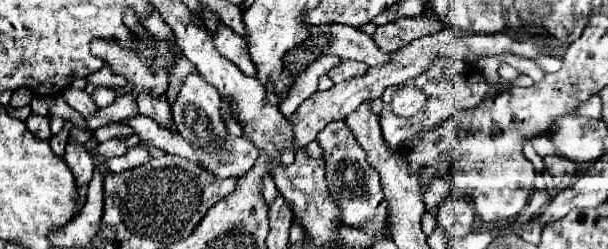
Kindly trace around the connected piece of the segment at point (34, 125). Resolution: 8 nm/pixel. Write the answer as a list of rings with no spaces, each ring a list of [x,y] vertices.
[[[31,113],[31,115],[25,119],[25,125],[27,125],[27,129],[29,129],[31,133],[35,133],[39,139],[49,139],[49,137],[51,137],[51,131],[49,131],[49,117]]]

